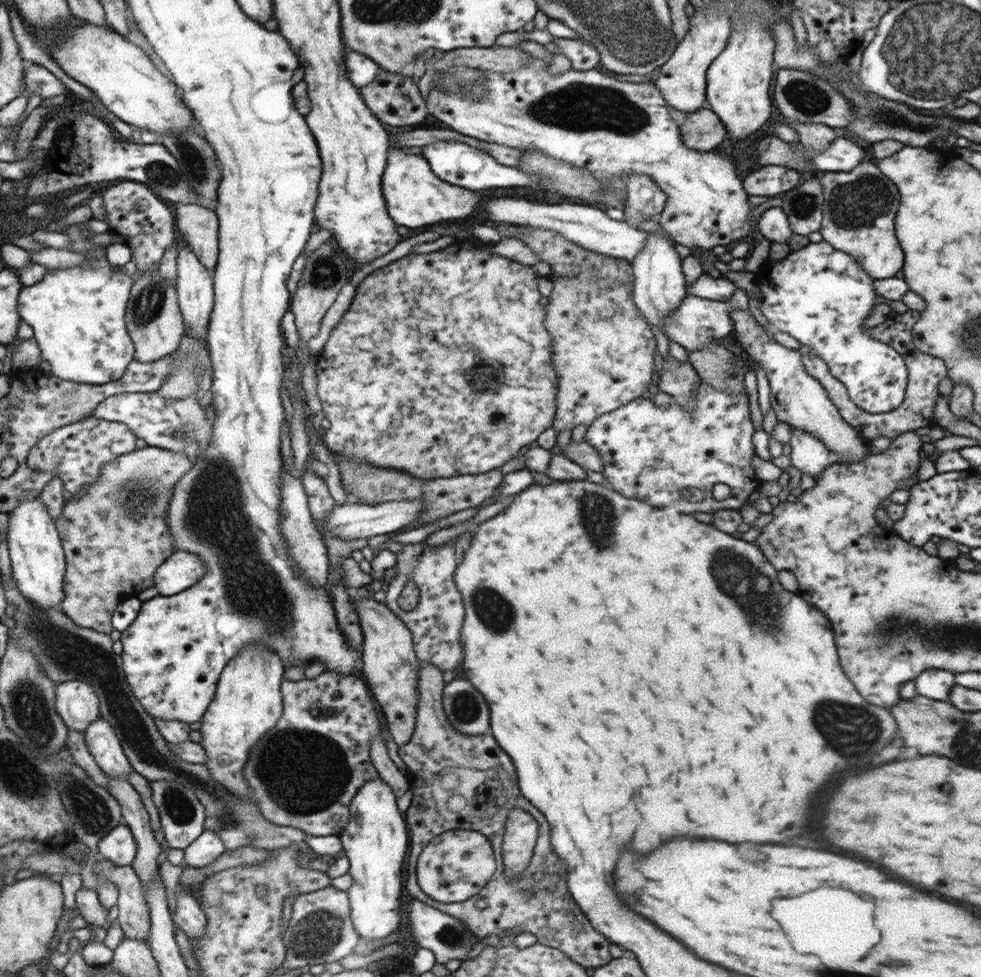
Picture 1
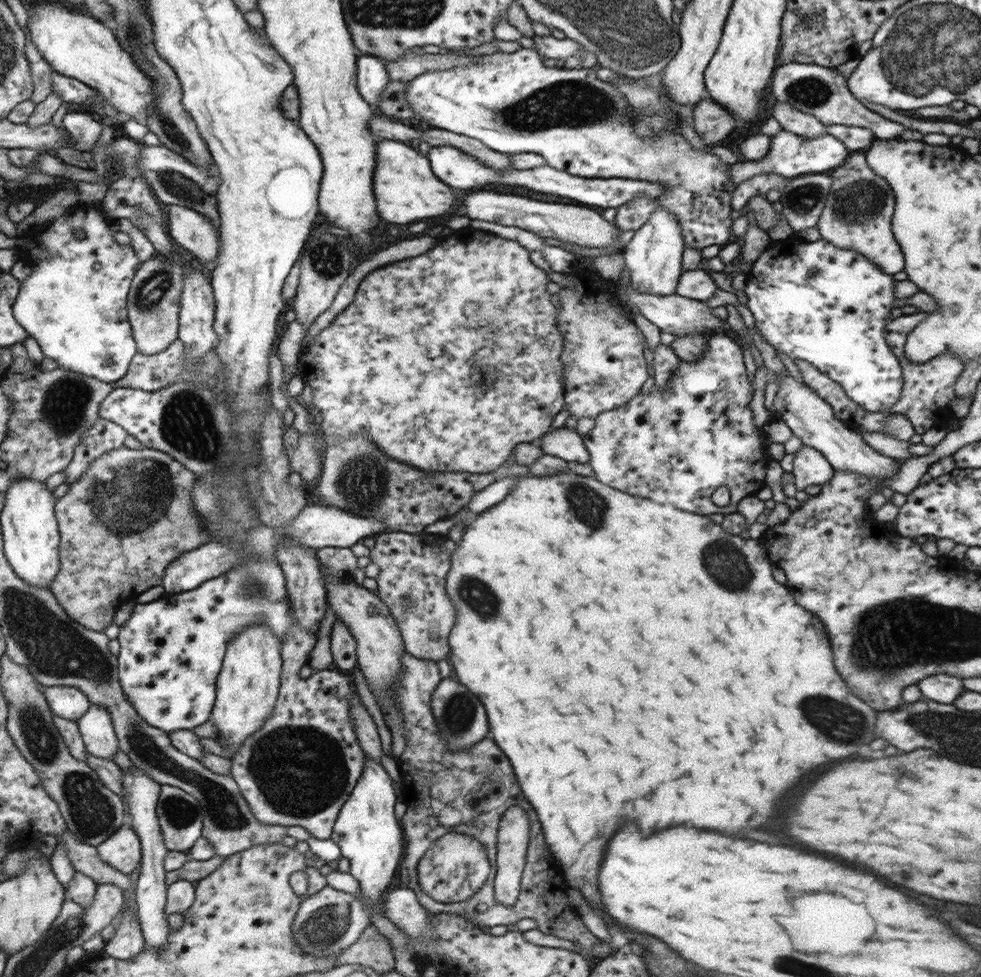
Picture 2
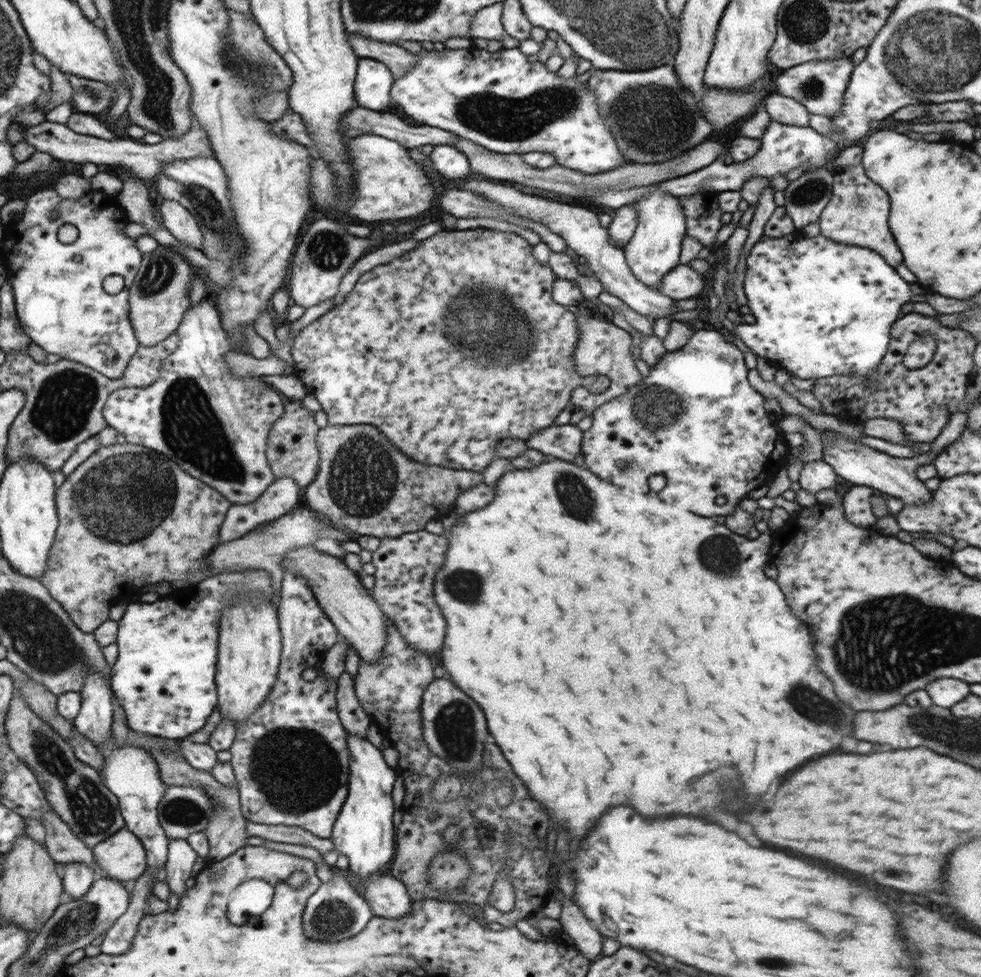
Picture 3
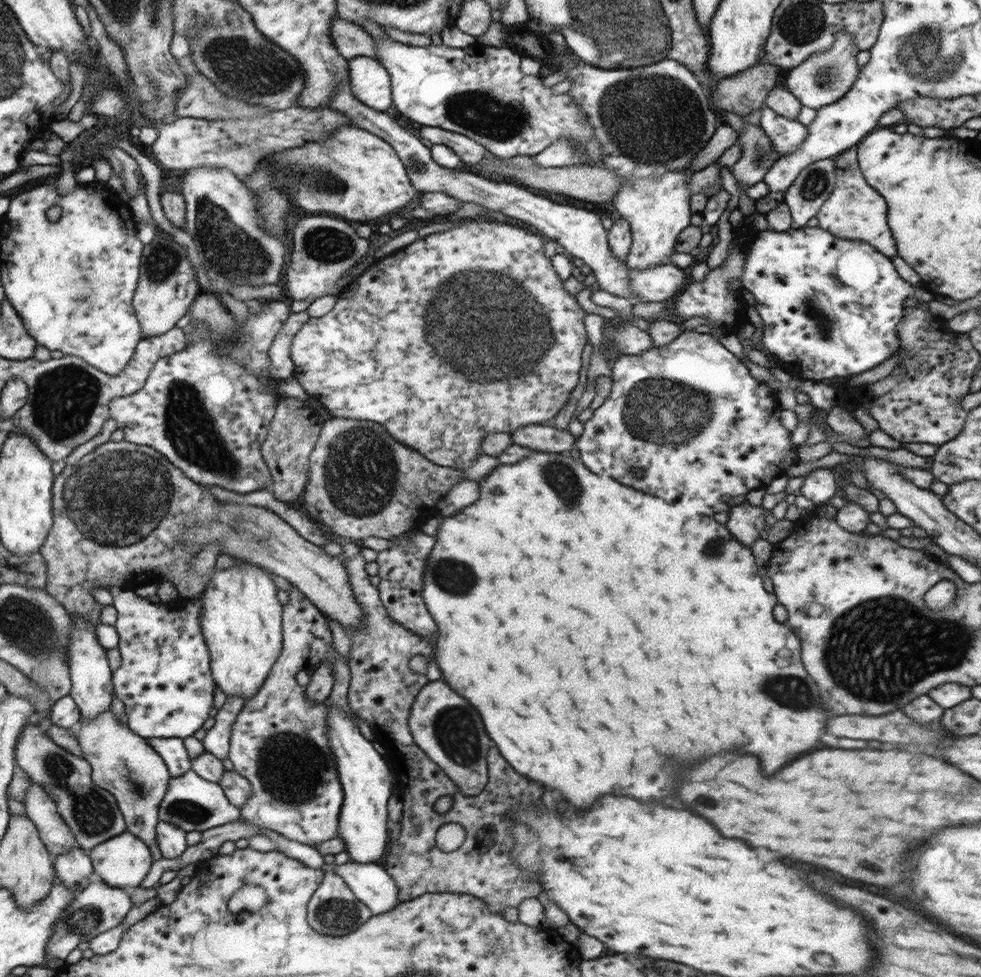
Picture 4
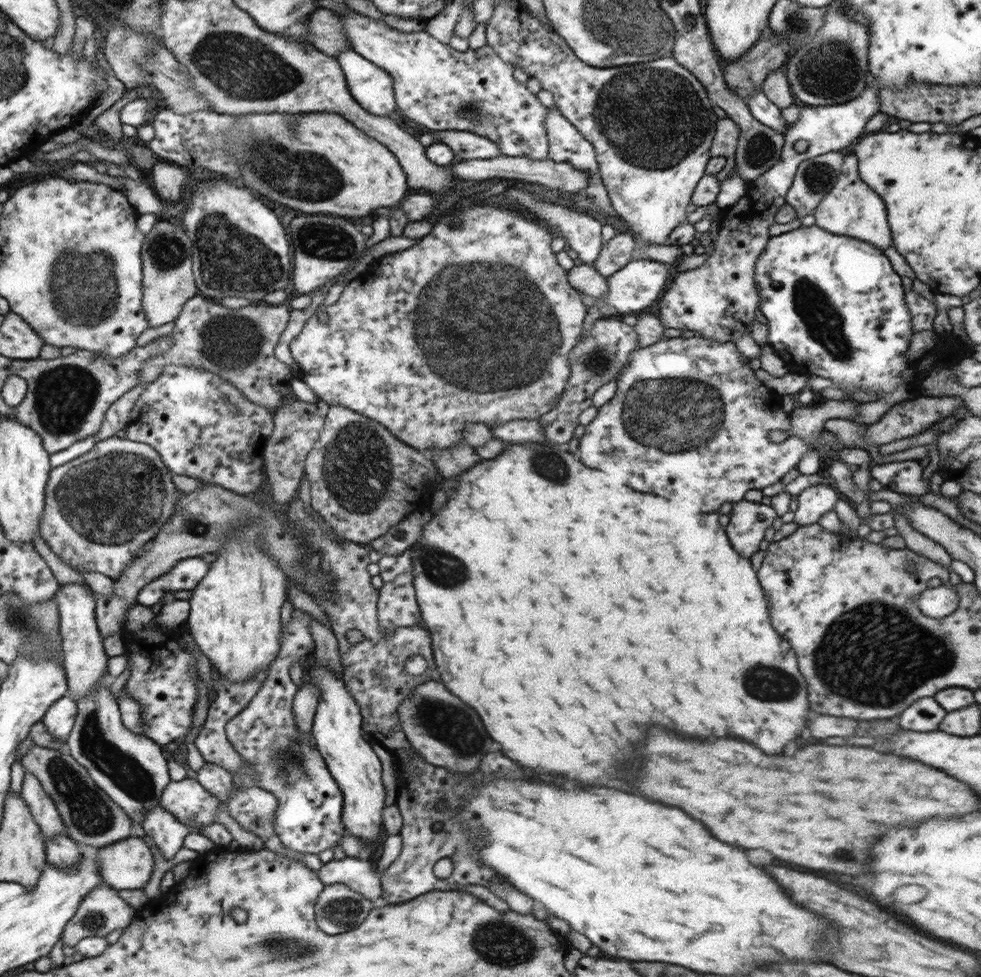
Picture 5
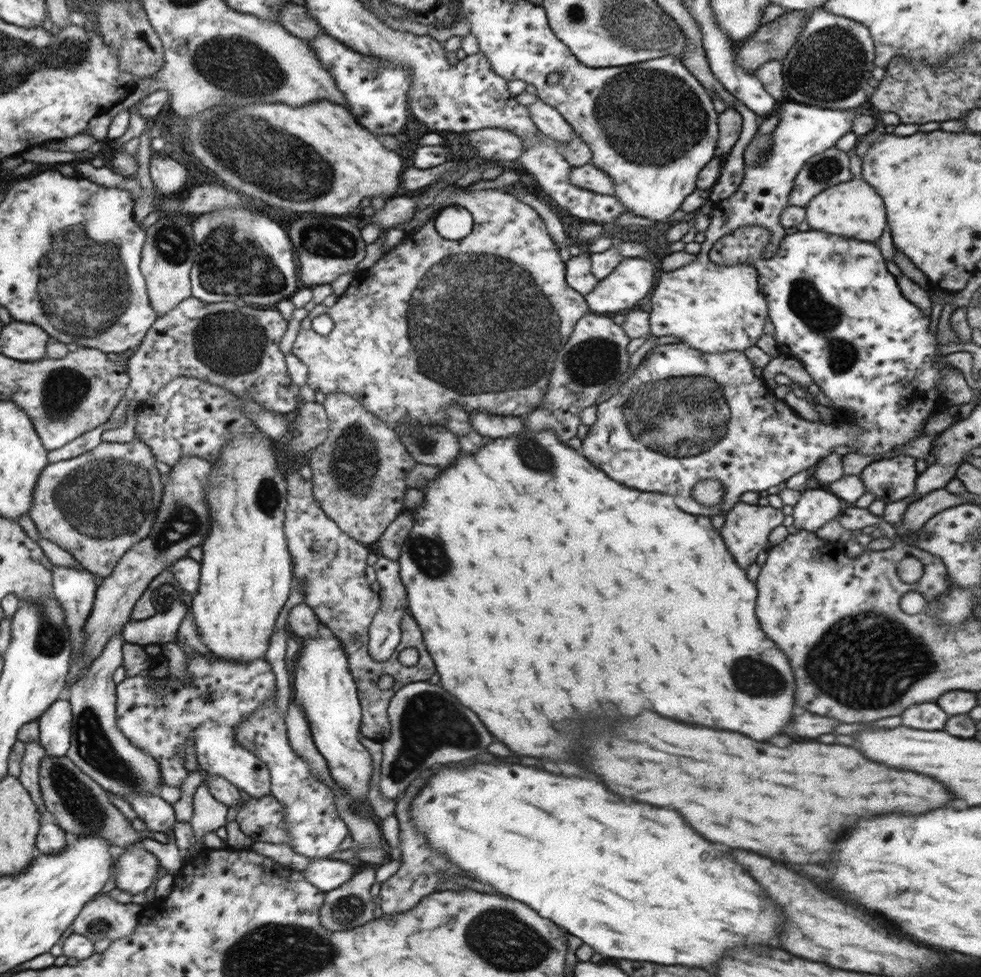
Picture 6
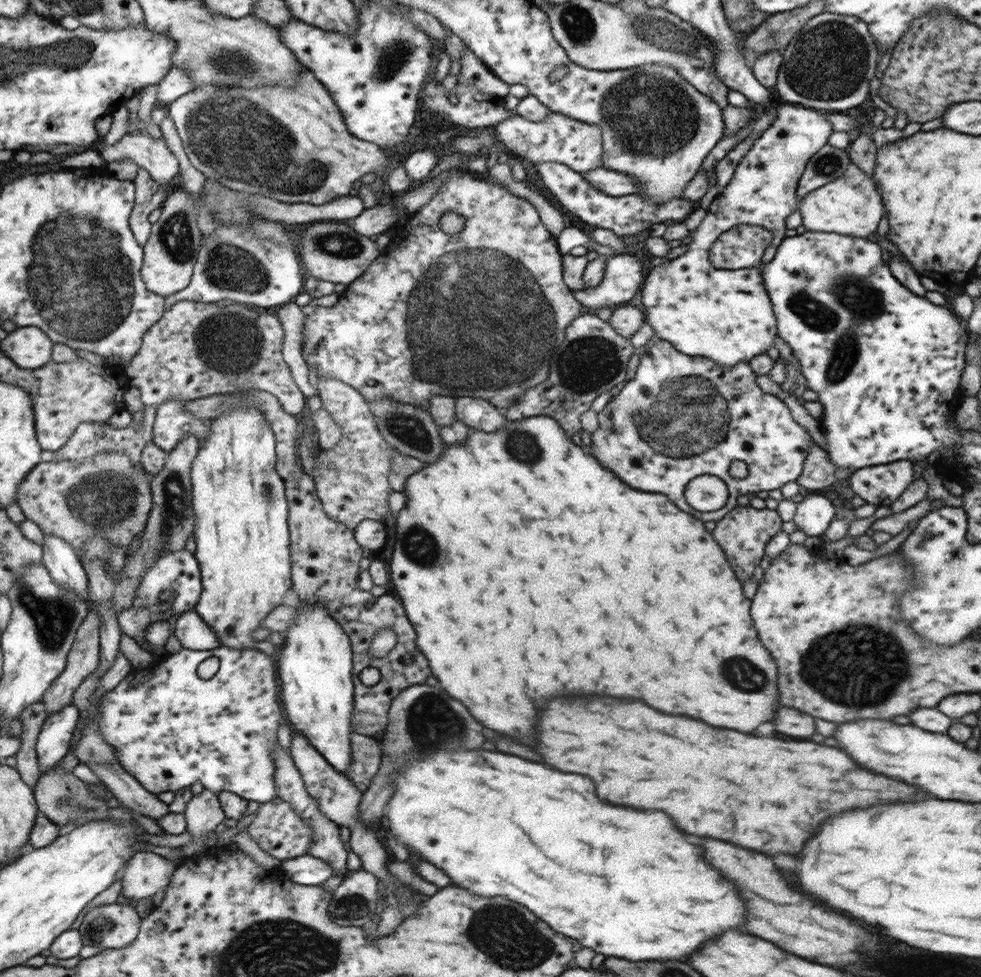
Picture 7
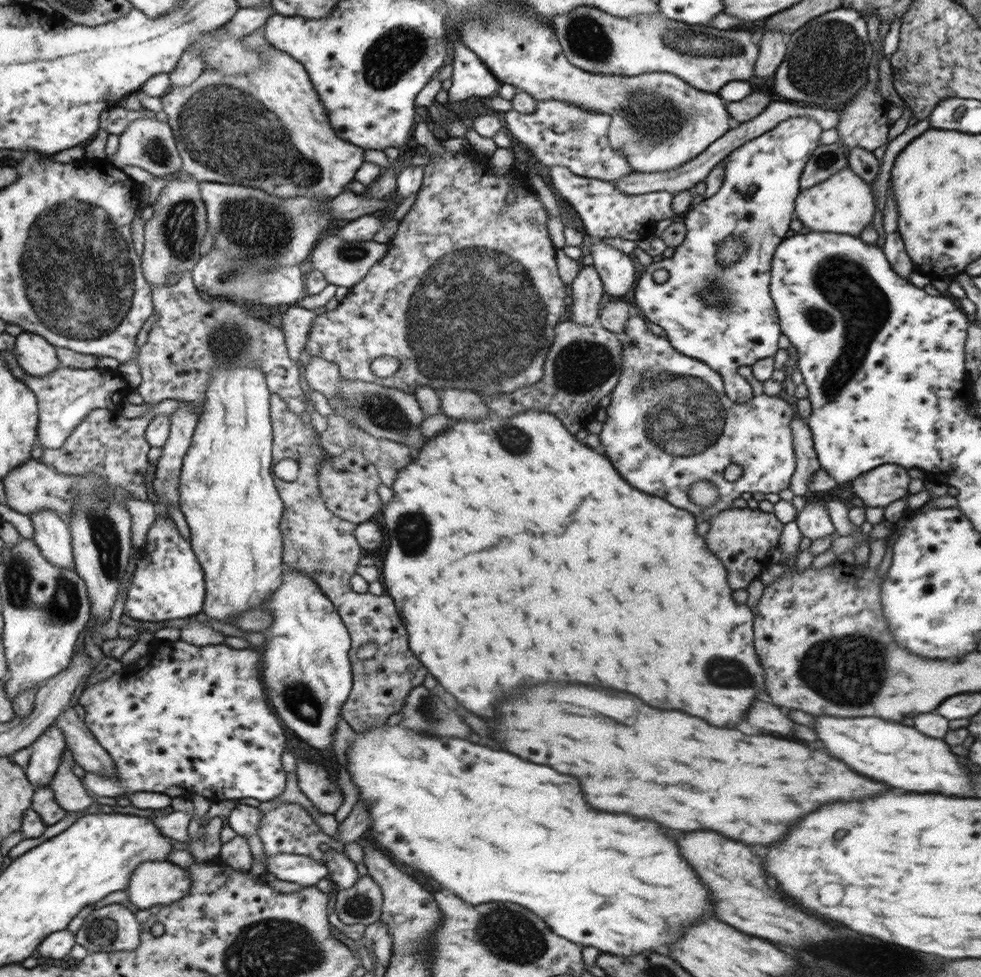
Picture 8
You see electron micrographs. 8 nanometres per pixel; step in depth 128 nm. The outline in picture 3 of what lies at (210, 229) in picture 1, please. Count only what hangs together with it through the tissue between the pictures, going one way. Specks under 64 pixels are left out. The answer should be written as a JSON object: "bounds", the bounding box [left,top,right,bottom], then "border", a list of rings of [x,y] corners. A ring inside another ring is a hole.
{"bounds":[160,199,203,249],"border":[[[163,199],[160,207],[163,225],[177,240],[188,242],[196,249],[203,247],[203,235],[193,213],[178,201]]]}

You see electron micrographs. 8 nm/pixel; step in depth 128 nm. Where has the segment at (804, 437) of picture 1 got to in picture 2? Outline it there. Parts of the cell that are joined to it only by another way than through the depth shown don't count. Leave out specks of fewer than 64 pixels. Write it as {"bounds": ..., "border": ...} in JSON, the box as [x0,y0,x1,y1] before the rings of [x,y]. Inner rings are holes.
{"bounds":[793,445,835,490],"border":[[[808,445],[794,454],[793,469],[797,490],[804,490],[814,484],[826,484],[835,473],[835,468],[824,458],[821,452]]]}

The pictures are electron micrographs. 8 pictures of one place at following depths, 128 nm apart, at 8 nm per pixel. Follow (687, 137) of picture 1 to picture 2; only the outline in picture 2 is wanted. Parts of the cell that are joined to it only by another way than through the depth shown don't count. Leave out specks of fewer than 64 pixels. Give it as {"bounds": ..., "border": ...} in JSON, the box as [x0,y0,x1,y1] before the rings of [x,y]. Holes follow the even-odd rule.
{"bounds":[692,98,737,145],"border":[[[705,98],[692,108],[692,125],[705,144],[716,145],[736,128],[737,118],[719,102]]]}

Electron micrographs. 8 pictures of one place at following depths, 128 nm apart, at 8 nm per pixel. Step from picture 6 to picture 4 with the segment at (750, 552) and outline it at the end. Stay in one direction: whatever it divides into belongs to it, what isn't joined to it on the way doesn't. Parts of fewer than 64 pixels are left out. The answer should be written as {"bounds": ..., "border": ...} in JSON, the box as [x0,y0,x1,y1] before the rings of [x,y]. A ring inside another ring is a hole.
{"bounds":[725,500,767,548],"border":[[[747,500],[731,506],[729,519],[725,524],[730,534],[740,544],[751,548],[760,538],[760,532],[765,530],[764,514],[767,510],[760,506],[753,506]]]}

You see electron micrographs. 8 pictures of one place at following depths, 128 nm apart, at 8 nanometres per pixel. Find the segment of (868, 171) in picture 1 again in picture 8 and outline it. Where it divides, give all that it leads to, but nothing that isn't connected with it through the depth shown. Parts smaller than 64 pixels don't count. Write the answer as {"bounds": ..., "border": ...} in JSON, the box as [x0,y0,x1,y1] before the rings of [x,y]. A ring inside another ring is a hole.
{"bounds":[795,170,874,236],"border":[[[839,170],[826,180],[802,189],[795,200],[795,218],[803,222],[803,226],[814,232],[827,232],[859,236],[859,232],[872,223],[874,216],[874,197],[871,184],[864,182],[852,170]]]}

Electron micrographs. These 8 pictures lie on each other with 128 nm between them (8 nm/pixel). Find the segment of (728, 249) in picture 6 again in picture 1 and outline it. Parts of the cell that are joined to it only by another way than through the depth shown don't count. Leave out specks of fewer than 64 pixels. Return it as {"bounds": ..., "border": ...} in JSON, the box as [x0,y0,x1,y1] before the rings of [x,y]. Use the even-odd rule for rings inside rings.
{"bounds":[757,241,908,414],"border":[[[826,241],[808,243],[797,251],[791,251],[779,261],[768,259],[757,274],[760,290],[760,310],[773,331],[784,332],[796,338],[801,345],[820,357],[830,369],[830,374],[845,384],[850,400],[872,414],[890,412],[905,399],[908,371],[902,356],[895,348],[884,344],[868,334],[864,324],[874,307],[879,304],[872,278],[863,266],[848,253],[836,250]]]}

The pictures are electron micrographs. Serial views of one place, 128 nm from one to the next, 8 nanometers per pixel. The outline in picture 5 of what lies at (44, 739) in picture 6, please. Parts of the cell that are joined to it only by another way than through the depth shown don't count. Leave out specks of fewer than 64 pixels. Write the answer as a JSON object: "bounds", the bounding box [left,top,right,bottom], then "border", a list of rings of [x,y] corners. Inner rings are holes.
{"bounds":[41,695,77,741],"border":[[[67,695],[59,699],[50,708],[45,719],[41,721],[50,733],[50,736],[53,736],[56,740],[66,741],[74,726],[77,712],[77,702]]]}

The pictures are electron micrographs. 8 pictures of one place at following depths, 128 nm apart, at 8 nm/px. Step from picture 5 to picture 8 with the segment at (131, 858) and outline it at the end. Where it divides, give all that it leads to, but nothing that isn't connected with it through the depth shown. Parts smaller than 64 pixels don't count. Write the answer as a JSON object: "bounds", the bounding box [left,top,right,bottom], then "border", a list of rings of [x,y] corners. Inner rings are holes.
{"bounds":[127,860,192,909],"border":[[[149,860],[137,867],[128,887],[127,904],[150,909],[184,898],[192,888],[189,872],[168,861]]]}

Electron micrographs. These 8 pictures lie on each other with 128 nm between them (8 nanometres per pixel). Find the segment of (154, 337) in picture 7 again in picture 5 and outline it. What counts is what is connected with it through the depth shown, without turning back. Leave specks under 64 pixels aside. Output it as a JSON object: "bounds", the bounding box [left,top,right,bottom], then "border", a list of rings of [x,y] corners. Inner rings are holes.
{"bounds":[94,296,296,442],"border":[[[196,296],[186,304],[179,318],[174,320],[174,330],[167,336],[171,345],[160,356],[149,358],[140,371],[140,382],[118,402],[111,404],[103,420],[103,427],[94,436],[96,442],[115,436],[126,427],[129,414],[145,388],[155,382],[168,365],[192,367],[213,372],[235,385],[248,400],[262,404],[273,412],[288,399],[296,399],[290,382],[294,378],[286,364],[275,358],[275,346],[289,322],[291,309],[284,305],[225,308],[220,300]]]}

